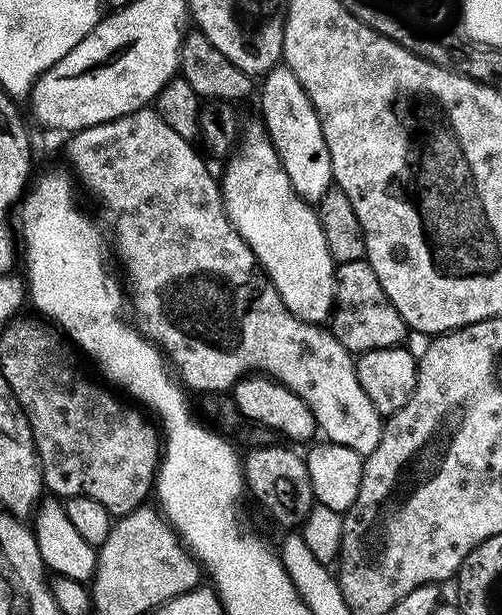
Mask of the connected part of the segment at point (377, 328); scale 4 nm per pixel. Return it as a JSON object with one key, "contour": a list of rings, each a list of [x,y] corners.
{"contour":[[[366,259],[336,268],[335,307],[329,319],[329,328],[337,343],[341,343],[341,347],[345,347],[353,355],[402,346],[409,332],[397,307],[389,303],[389,295],[385,295],[385,287],[381,287],[377,271],[373,271]]]}

